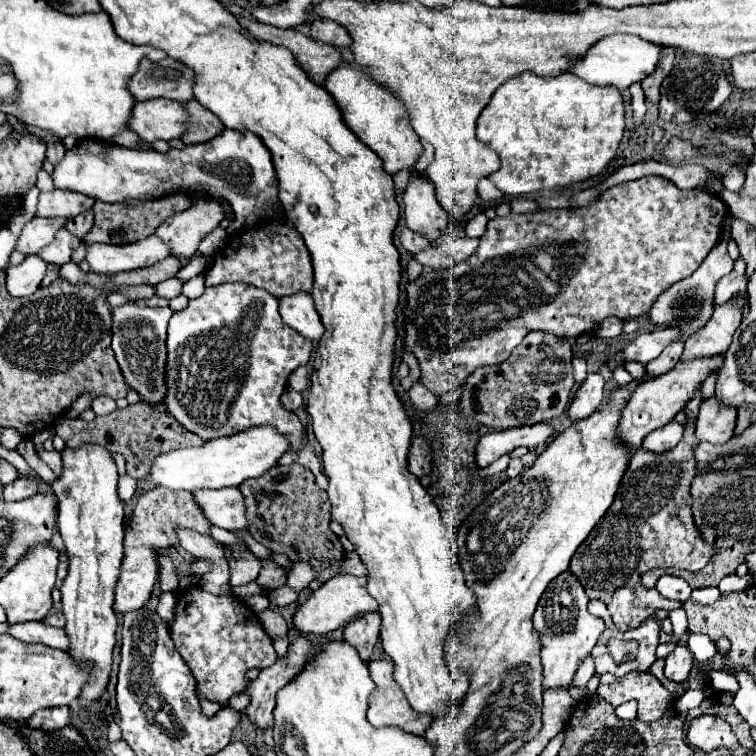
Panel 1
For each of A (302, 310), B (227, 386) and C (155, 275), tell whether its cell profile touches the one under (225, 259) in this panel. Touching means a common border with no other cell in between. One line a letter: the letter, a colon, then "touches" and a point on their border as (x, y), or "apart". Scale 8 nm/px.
A: touches (294, 293)
B: touches (248, 284)
C: apart

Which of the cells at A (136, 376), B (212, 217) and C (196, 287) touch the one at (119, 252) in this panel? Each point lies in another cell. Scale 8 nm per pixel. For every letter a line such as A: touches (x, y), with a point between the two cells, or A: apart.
A: apart
B: touches (162, 242)
C: apart

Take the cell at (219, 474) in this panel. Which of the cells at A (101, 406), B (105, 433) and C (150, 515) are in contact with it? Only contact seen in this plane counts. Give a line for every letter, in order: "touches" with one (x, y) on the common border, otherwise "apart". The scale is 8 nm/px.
A: apart
B: touches (167, 452)
C: touches (173, 490)

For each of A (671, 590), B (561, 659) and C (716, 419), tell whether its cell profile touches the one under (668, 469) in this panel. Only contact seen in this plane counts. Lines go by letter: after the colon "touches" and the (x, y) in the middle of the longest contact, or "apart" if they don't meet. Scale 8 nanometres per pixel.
A: touches (666, 597)
B: touches (580, 582)
C: touches (695, 420)

